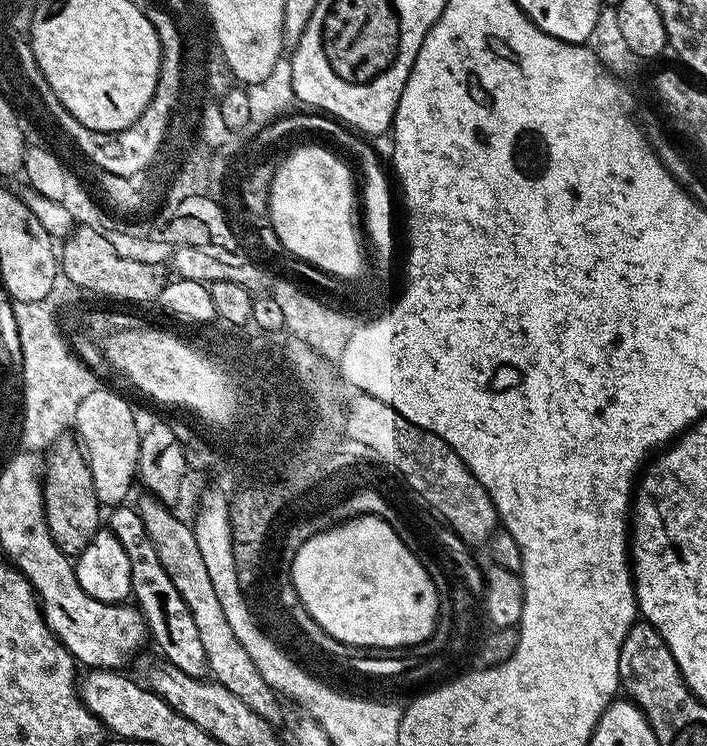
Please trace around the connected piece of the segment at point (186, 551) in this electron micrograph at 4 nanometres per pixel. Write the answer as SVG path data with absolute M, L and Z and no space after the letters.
M147 494L141 497L140 501L135 501L134 507L142 518L142 526L146 526L146 534L150 534L150 542L154 542L154 551L158 553L170 582L174 582L178 594L182 594L182 602L186 602L186 606L190 606L190 614L194 614L198 635L202 647L206 650L206 662L211 679L226 686L226 690L230 690L230 694L236 695L240 701L246 702L246 706L250 706L254 714L273 722L279 721L281 697L266 684L262 674L255 669L250 655L246 654L245 647L235 638L233 627L229 625L229 620L226 619L213 589L213 583L210 582L205 560L198 550L193 525L188 520L179 520L172 513L173 509L162 501Z

